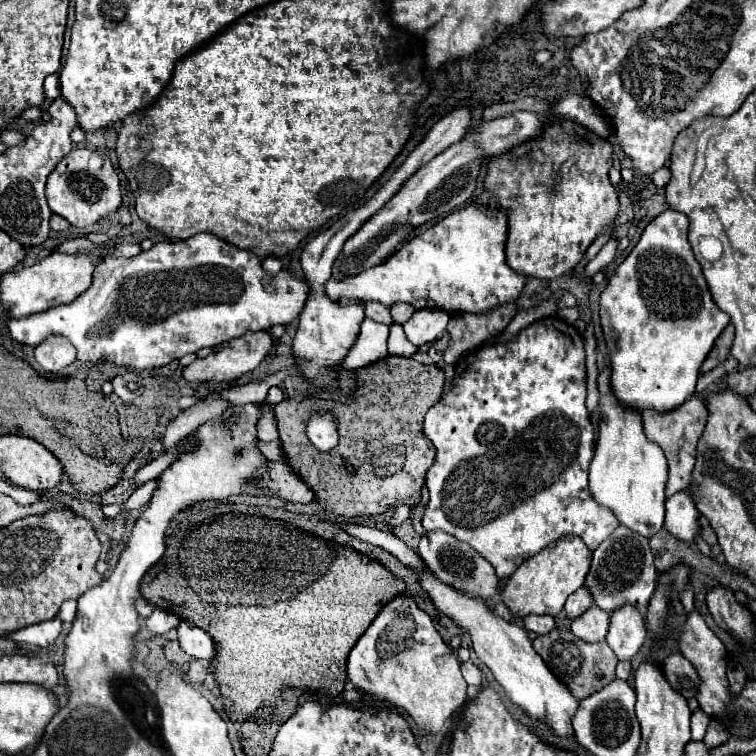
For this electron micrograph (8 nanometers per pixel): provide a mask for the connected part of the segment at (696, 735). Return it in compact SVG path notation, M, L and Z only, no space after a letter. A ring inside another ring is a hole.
M696 710L692 714L692 726L690 726L690 730L692 730L692 742L700 742L704 738L708 722L710 722L710 718L706 718L706 714L702 710Z

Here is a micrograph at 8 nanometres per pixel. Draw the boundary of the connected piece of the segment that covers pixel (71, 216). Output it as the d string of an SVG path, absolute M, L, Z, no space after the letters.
M86 148L72 150L68 156L62 158L62 162L48 176L46 198L52 212L64 216L72 226L80 228L98 222L100 218L104 218L108 212L114 212L122 204L120 180L110 158L96 150Z

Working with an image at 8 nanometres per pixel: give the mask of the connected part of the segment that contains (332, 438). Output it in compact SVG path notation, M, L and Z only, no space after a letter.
M324 412L312 414L306 434L308 434L310 442L322 452L330 452L338 444L338 432L336 432L332 414L324 414Z

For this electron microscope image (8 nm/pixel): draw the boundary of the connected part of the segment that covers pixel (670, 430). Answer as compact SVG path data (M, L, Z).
M692 396L688 402L684 402L684 406L680 406L680 410L672 410L672 414L652 414L652 410L642 414L646 438L650 442L656 442L668 460L670 476L668 476L666 496L676 494L678 490L686 488L692 482L692 470L696 462L696 444L706 426L706 418L708 418L708 408L698 396Z

